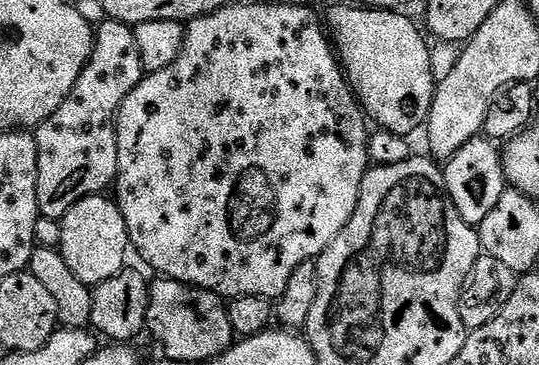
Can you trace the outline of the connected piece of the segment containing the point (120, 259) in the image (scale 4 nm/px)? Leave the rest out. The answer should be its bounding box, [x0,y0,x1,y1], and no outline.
[59,195,129,286]

